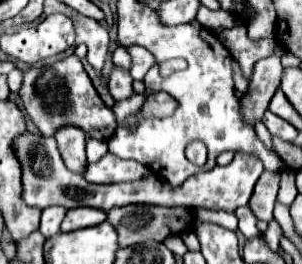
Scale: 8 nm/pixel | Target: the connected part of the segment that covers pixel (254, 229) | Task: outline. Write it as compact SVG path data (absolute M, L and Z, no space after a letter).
M242 206L242 208L238 208L236 210L236 216L238 216L238 230L248 238L248 240L252 240L252 238L256 238L256 236L260 236L262 232L258 230L258 218L254 216L254 212L248 208L248 206Z

